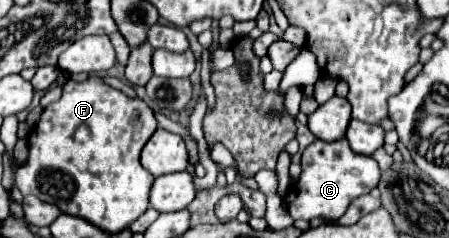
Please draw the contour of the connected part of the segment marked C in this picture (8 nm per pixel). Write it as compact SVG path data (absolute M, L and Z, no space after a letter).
M346 138L336 142L314 140L302 152L302 174L298 184L294 184L296 196L294 200L286 200L286 208L294 220L312 220L318 216L338 220L348 210L352 200L368 194L378 186L380 176L382 172L378 162L372 156L352 152Z

